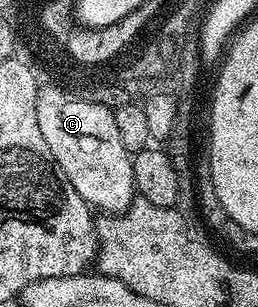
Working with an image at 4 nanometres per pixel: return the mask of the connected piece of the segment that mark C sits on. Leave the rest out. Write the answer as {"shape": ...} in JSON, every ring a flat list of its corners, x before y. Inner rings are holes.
{"shape":[[46,93,39,100,38,129,42,129,54,155,62,163,67,180,91,208,102,209,105,214,120,214,129,207,136,197,132,155,118,134,116,112,111,106]]}

